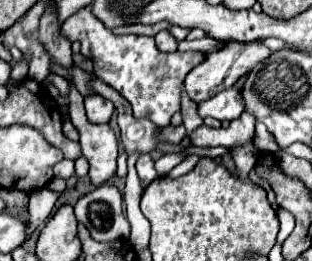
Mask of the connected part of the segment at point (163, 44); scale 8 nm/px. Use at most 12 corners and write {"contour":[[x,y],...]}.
{"contour":[[168,30],[158,32],[156,46],[160,52],[174,52],[176,38]]}

